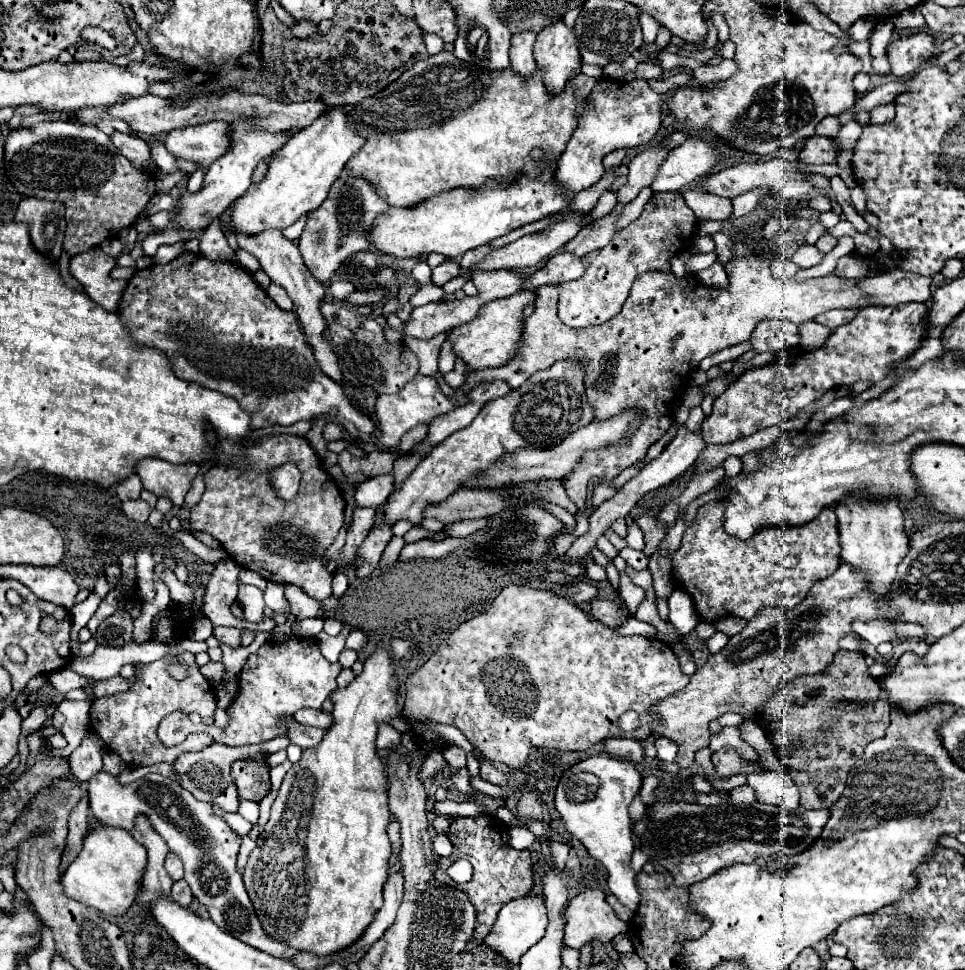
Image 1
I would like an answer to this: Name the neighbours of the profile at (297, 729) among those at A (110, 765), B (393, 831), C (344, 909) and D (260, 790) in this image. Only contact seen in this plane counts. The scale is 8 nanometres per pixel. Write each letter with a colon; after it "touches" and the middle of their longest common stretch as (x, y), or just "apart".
A: apart
B: apart
C: touches (318, 743)
D: apart

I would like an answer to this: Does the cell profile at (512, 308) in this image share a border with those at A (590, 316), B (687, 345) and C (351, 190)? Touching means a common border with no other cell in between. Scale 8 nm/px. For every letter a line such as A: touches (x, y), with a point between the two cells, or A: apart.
A: apart
B: touches (508, 359)
C: apart

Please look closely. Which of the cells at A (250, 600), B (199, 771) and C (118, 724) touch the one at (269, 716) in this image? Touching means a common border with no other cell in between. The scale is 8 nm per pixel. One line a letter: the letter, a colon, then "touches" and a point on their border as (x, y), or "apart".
A: apart
B: touches (246, 744)
C: touches (186, 737)

